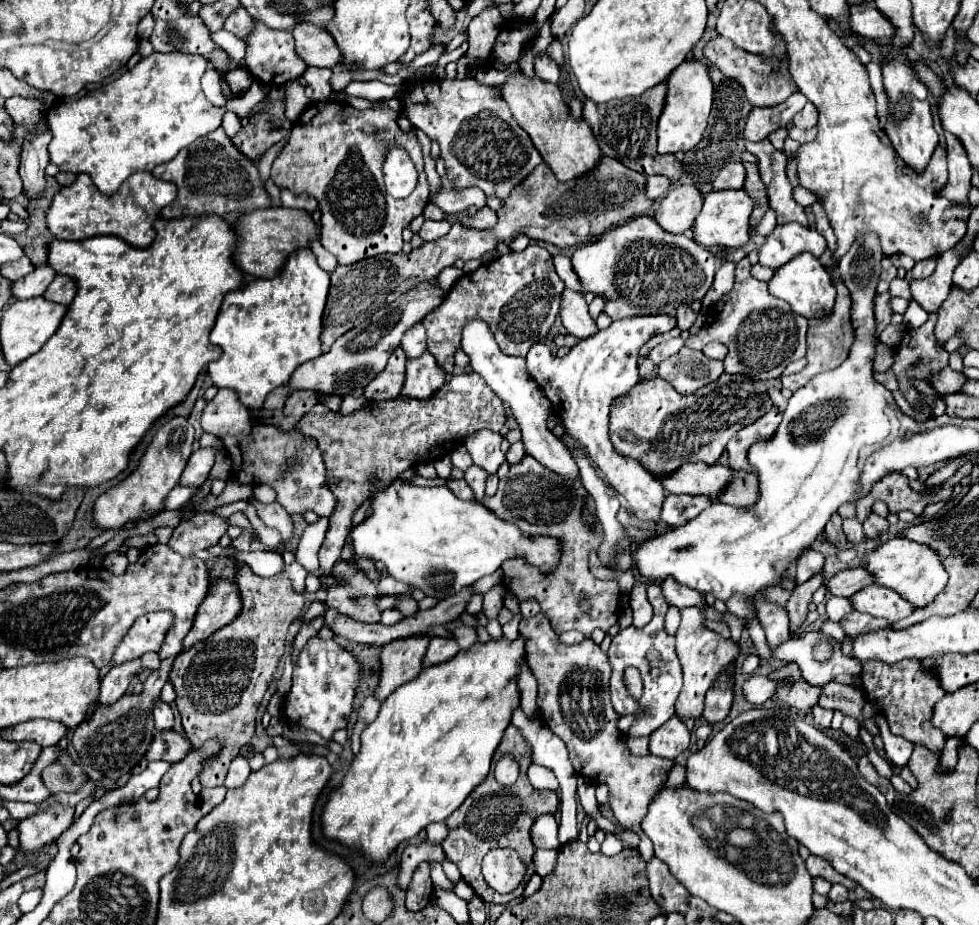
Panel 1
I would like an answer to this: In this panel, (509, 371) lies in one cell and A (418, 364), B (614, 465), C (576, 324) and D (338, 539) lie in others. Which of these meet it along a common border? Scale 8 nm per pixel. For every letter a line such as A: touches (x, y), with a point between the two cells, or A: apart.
A: apart
B: touches (538, 385)
C: apart
D: touches (491, 389)

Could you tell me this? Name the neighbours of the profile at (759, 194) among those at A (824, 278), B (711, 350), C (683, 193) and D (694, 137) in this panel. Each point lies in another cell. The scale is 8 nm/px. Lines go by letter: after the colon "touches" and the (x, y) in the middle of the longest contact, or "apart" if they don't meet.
A: apart
B: apart
C: apart
D: apart

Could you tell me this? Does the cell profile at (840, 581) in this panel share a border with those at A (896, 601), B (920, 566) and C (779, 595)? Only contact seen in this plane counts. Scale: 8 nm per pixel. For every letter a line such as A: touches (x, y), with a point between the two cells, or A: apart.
A: touches (863, 588)
B: touches (870, 572)
C: apart

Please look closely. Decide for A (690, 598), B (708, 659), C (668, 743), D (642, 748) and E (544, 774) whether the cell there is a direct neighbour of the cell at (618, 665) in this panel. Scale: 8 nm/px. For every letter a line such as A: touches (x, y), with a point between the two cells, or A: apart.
A: touches (663, 594)
B: touches (681, 674)
C: touches (661, 724)
D: touches (637, 737)
E: apart

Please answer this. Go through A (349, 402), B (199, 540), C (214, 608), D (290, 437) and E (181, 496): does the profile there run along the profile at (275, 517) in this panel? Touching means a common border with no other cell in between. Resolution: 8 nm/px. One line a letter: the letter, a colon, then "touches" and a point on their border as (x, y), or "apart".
A: apart
B: apart
C: apart
D: touches (283, 507)
E: apart

